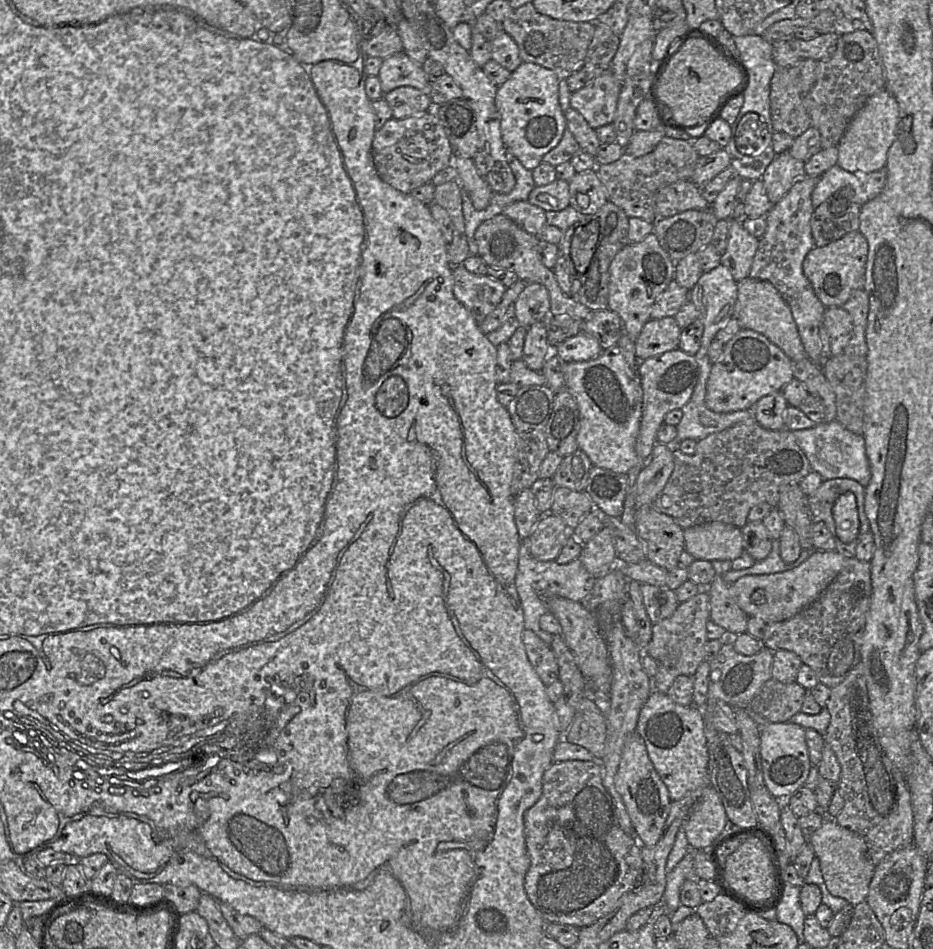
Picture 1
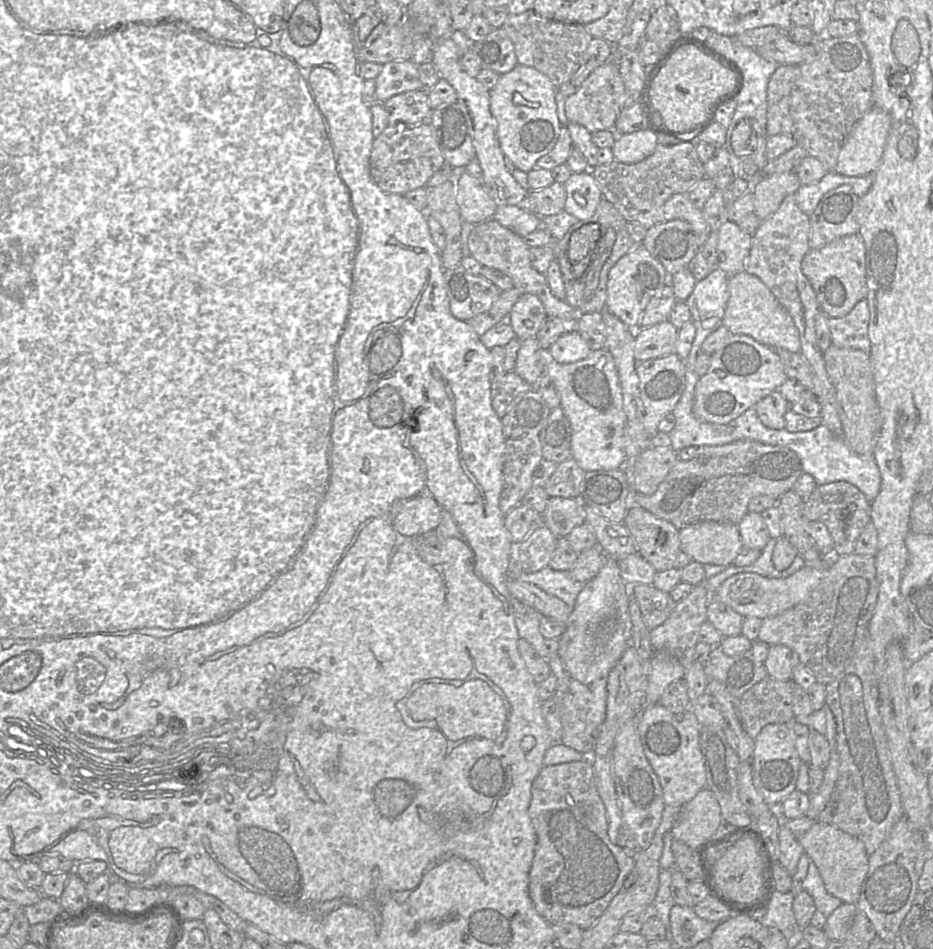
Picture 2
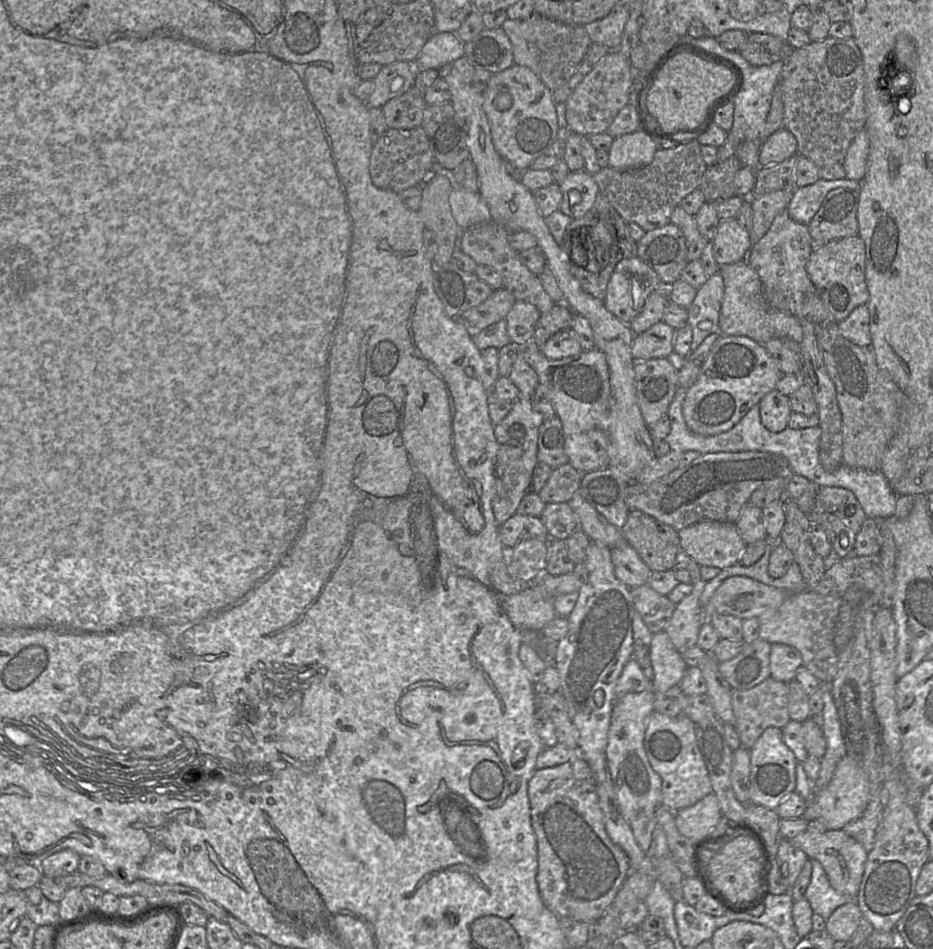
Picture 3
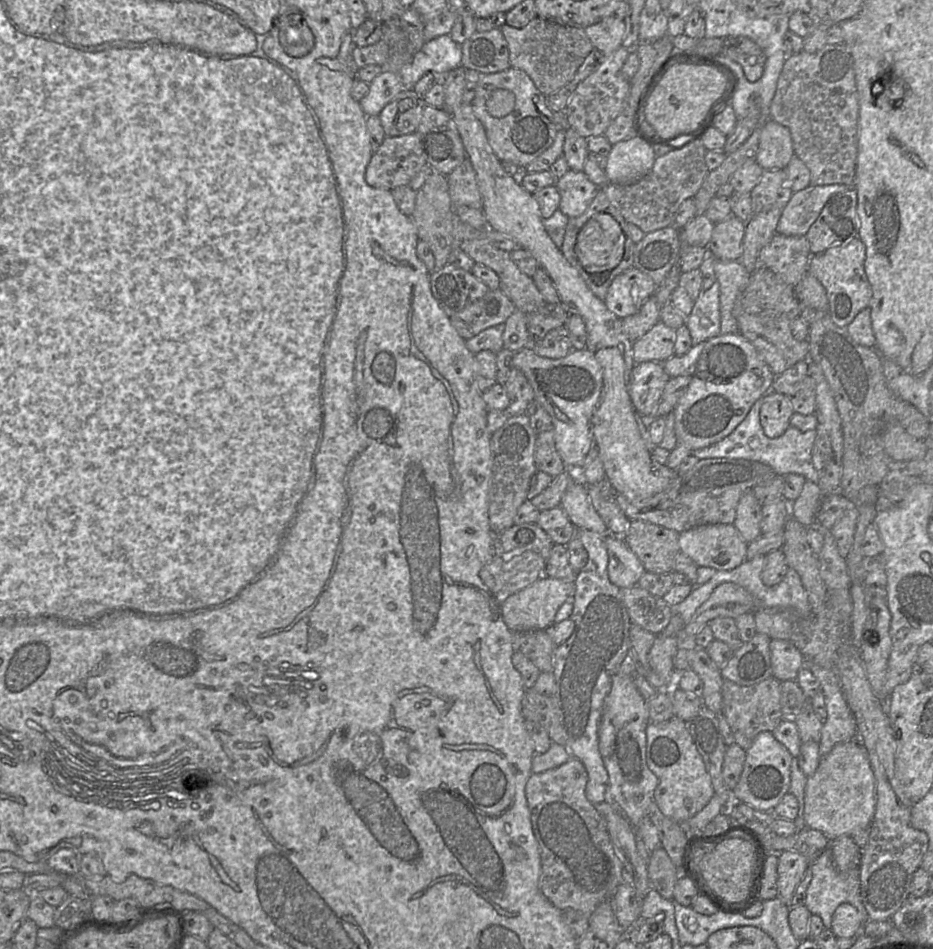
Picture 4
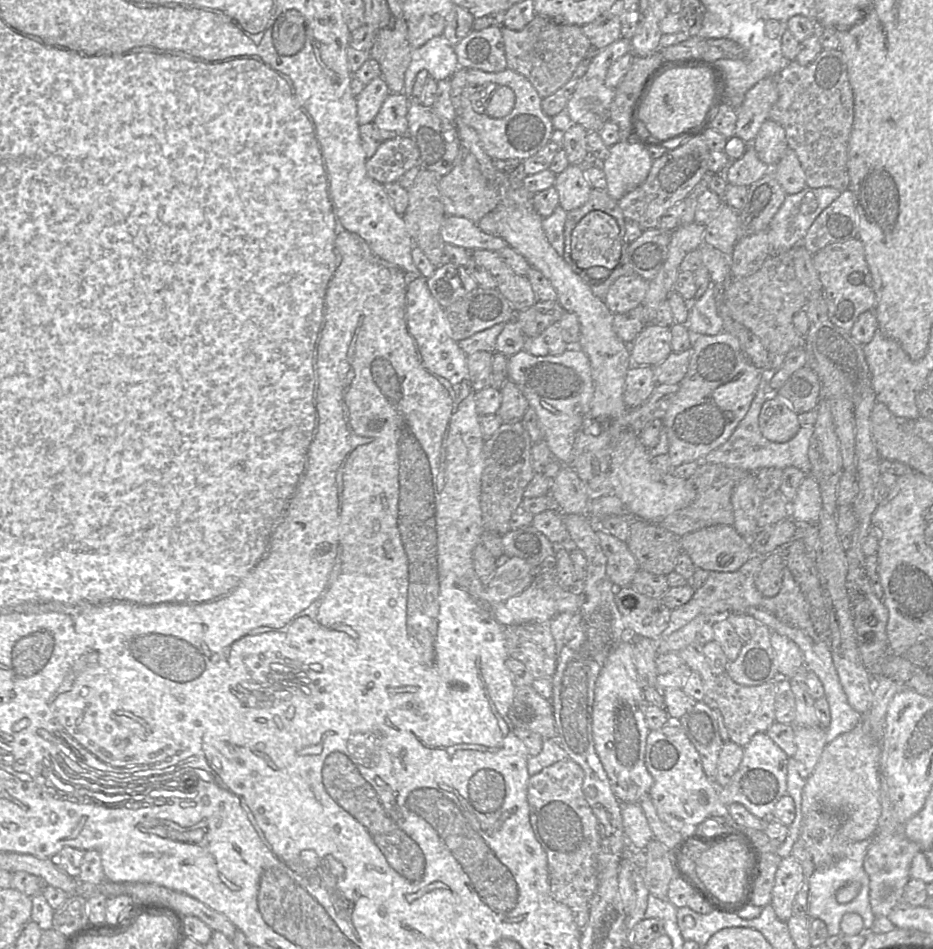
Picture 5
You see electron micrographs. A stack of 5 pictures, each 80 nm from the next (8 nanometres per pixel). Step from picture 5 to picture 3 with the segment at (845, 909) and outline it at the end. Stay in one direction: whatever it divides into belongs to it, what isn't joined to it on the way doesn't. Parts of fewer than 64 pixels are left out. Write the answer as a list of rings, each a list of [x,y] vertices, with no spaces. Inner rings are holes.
[[[810,859],[812,865],[810,883],[804,897],[809,902],[813,913],[819,914],[827,921],[832,912],[846,903],[858,902],[858,895],[848,895],[837,892],[829,883],[821,863]]]

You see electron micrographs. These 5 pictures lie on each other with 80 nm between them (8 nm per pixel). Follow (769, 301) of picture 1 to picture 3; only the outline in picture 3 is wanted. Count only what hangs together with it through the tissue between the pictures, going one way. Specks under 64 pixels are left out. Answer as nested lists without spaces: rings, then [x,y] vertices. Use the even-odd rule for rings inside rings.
[[[747,261],[719,267],[725,292],[721,305],[719,326],[723,335],[747,336],[760,344],[775,338],[789,338],[799,344],[803,338],[800,321],[791,313],[769,307],[763,298],[763,282]]]

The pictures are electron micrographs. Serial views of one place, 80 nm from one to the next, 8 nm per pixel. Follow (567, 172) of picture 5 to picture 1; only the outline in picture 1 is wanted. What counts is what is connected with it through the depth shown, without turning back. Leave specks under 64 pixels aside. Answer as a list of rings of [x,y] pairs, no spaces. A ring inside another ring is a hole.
[[[595,170],[576,173],[569,183],[569,204],[582,214],[595,214],[608,202],[604,187]]]

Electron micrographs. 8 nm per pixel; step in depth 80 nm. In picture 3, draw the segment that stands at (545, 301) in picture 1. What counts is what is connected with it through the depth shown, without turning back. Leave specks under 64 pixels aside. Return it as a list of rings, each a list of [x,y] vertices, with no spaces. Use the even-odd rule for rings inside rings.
[[[516,301],[506,318],[507,332],[511,342],[525,346],[532,341],[541,312],[525,301]]]

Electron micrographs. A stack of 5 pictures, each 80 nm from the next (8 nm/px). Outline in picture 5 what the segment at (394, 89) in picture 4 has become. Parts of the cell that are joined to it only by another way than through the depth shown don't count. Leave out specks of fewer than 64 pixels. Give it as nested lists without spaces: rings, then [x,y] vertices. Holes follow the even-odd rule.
[[[381,76],[365,85],[362,92],[355,96],[359,126],[371,123],[374,120],[389,94],[388,86]]]

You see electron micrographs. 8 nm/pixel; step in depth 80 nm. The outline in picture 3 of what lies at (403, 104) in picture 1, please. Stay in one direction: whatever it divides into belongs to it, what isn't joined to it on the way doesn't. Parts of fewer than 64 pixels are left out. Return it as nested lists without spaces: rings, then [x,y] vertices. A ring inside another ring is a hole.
[[[412,87],[382,106],[387,128],[409,130],[421,126],[426,107],[424,96]],[[404,102],[408,102],[409,109],[403,108]]]

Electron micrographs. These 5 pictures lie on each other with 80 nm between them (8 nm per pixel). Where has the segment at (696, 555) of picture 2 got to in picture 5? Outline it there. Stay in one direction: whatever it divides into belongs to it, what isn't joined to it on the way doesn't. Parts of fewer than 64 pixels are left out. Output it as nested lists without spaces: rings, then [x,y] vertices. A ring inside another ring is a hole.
[[[715,525],[688,533],[680,537],[682,551],[685,552],[696,568],[707,571],[734,572],[738,570],[752,555],[751,542],[741,536],[733,526]]]

